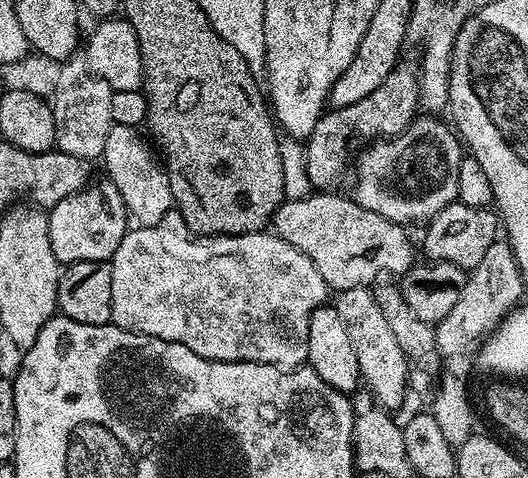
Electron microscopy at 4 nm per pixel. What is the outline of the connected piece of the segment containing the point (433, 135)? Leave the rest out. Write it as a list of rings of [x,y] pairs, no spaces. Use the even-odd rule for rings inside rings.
[[[436,116],[424,117],[428,118],[414,117],[408,123],[408,127],[400,134],[393,134],[383,140],[369,141],[355,155],[354,174],[356,170],[356,183],[353,184],[350,194],[359,206],[370,212],[378,212],[378,216],[382,216],[391,222],[409,224],[408,222],[421,221],[420,223],[423,223],[425,220],[434,217],[442,208],[446,208],[450,203],[457,201],[458,176],[456,174],[460,170],[460,159],[462,157],[461,139],[447,121],[445,121],[446,123],[439,122],[436,119],[439,117]]]

